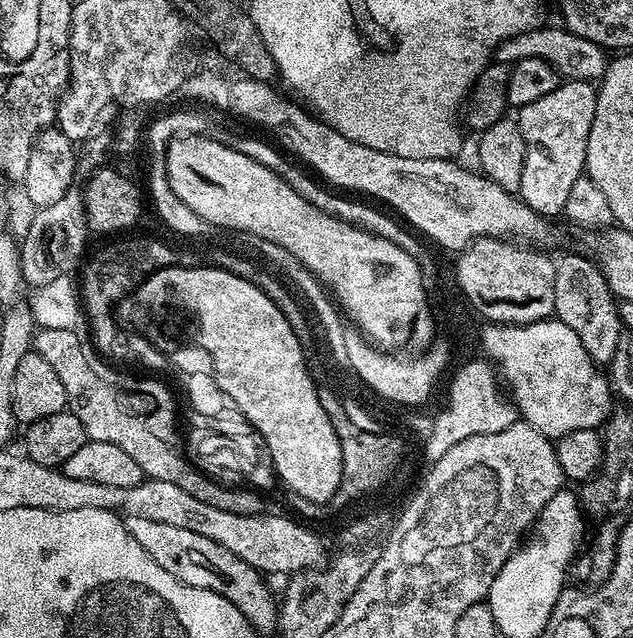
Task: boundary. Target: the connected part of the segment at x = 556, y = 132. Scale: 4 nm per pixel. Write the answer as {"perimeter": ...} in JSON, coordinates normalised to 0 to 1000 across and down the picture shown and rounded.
{"perimeter":[[[893,125],[870,147],[826,166],[814,187],[826,210],[829,252],[821,309],[839,329],[863,342],[885,340],[896,323],[902,292],[924,270],[927,216],[940,185],[943,138],[927,125]]]}

